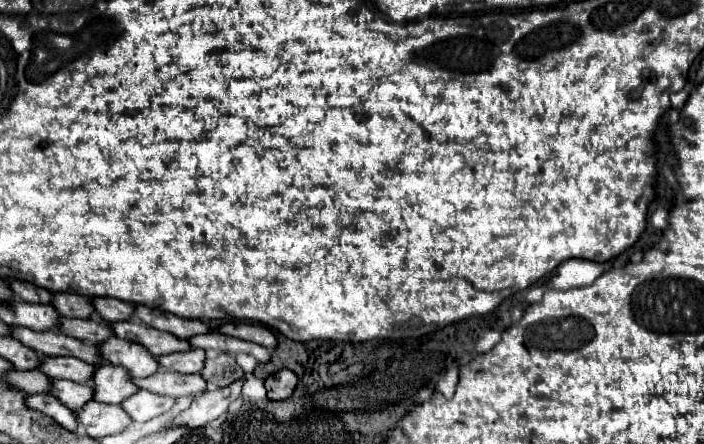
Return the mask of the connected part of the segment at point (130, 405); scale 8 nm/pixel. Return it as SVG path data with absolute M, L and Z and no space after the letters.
M137 391L133 393L131 397L127 397L127 401L121 403L121 407L127 411L127 415L133 419L133 421L149 421L165 411L169 411L173 407L175 399L173 397L163 397L163 395L157 395L157 393L151 393L151 391Z

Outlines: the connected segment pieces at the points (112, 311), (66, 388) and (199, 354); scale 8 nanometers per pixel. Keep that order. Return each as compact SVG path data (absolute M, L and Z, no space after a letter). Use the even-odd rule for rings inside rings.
M91 297L91 303L99 315L111 323L111 321L127 321L133 315L135 305L127 305L125 301L115 301L113 297Z
M51 379L51 395L63 401L63 405L67 405L71 411L79 411L87 401L93 399L93 389L87 383Z
M191 349L183 353L169 353L157 357L157 363L163 369L173 369L177 373L199 373L203 369L205 351L203 349Z

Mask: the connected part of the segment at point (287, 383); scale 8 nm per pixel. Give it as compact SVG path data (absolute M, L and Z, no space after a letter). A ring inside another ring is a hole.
M281 369L281 371L277 371L265 379L267 397L271 401L283 401L283 399L291 397L295 385L297 385L297 375L289 369Z

